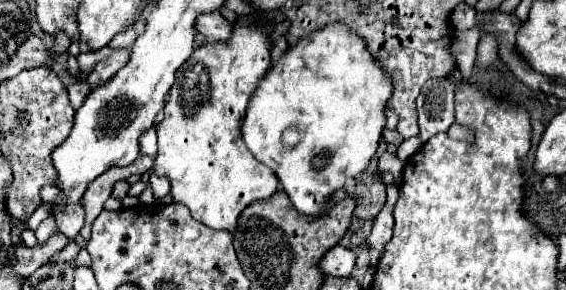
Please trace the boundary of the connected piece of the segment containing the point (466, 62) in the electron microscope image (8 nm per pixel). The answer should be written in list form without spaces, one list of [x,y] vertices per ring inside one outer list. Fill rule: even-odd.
[[[471,28],[465,32],[455,32],[455,40],[451,46],[451,52],[459,64],[459,70],[463,72],[463,80],[469,80],[475,56],[477,56],[477,44],[479,44],[479,30]]]

